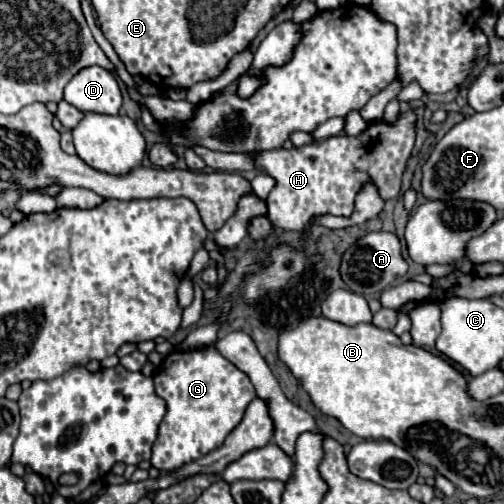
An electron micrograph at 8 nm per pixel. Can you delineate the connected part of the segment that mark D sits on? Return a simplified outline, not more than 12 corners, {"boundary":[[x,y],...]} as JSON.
{"boundary":[[98,65],[80,69],[64,99],[84,113],[118,115],[116,77]]}

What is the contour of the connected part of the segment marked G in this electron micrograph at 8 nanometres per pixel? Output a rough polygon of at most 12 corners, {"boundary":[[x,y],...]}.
{"boundary":[[212,345],[172,351],[152,467],[220,447],[256,397]]}

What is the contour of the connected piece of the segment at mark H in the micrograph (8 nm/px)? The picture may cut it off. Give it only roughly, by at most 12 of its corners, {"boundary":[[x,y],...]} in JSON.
{"boundary":[[416,115],[358,137],[260,153],[274,227],[350,215],[360,185],[396,197]]}

